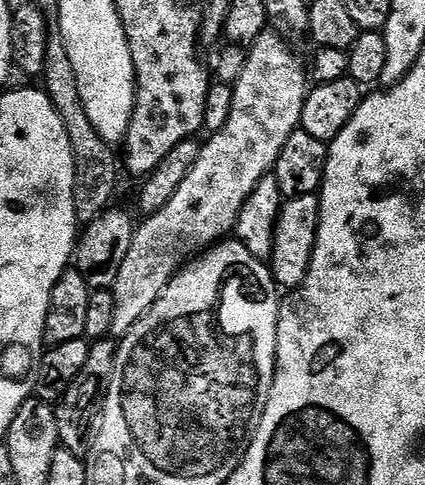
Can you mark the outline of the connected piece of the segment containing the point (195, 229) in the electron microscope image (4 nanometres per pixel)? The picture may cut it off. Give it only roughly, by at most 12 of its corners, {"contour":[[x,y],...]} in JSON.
{"contour":[[267,30],[232,114],[112,289],[127,336],[187,261],[233,233],[301,125],[307,69]]}

